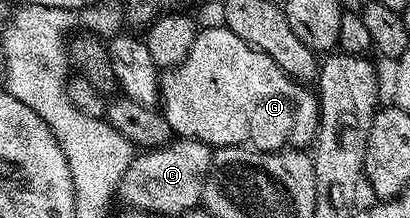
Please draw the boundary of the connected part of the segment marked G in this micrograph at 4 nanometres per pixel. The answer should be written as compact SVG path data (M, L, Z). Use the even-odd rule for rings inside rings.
M226 26L199 31L193 50L189 50L189 58L162 73L159 99L163 117L176 137L200 140L215 150L240 146L250 146L260 152L277 152L286 148L303 150L314 141L319 130L318 95L308 85L287 76L269 54L249 46Z

